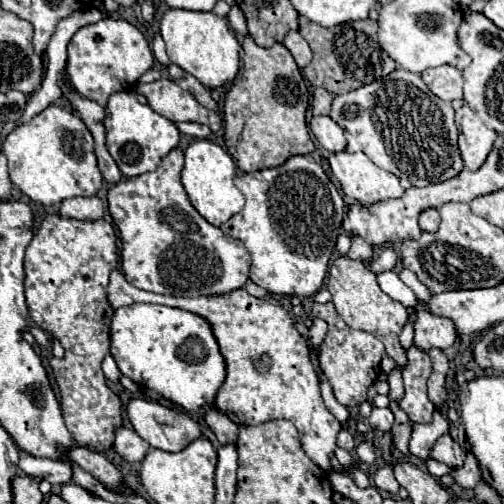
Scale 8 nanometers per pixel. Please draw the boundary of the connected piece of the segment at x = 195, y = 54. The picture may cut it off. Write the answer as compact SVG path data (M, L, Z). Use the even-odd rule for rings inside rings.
M167 10L161 18L161 36L173 64L193 74L207 88L221 88L235 80L239 72L239 42L227 20L213 12Z

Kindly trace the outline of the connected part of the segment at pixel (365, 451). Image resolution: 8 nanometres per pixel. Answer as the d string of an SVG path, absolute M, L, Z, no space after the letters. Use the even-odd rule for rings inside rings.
M359 444L357 446L357 456L365 464L373 464L375 462L375 452L373 452L373 446L371 444Z

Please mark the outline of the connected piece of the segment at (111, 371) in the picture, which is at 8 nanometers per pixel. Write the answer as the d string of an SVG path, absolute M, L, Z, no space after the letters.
M107 356L103 360L103 372L105 372L107 380L111 380L113 384L117 384L119 378L121 378L121 372L119 372L119 368L117 368L117 364L115 364L115 360L111 356Z

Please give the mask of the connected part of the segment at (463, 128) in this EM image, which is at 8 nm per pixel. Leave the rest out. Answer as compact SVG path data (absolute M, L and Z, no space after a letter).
M469 106L457 110L455 124L459 128L459 150L465 168L477 170L485 162L487 154L491 152L497 132L489 130Z

